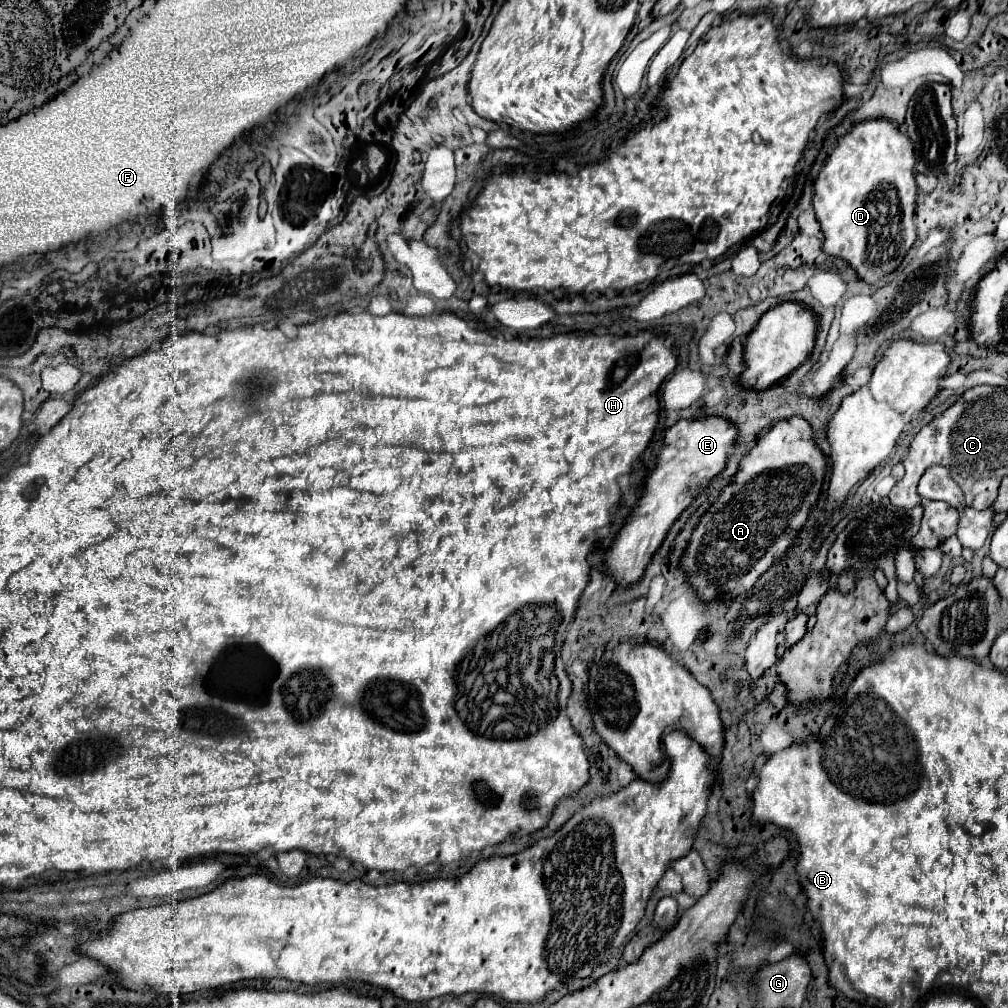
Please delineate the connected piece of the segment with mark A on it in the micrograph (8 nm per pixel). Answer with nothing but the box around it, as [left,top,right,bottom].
[681,417,827,601]

